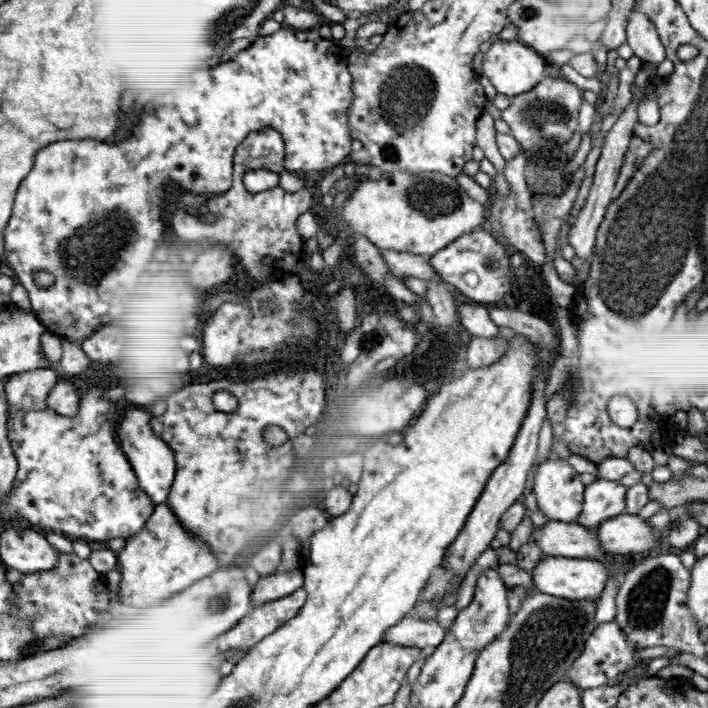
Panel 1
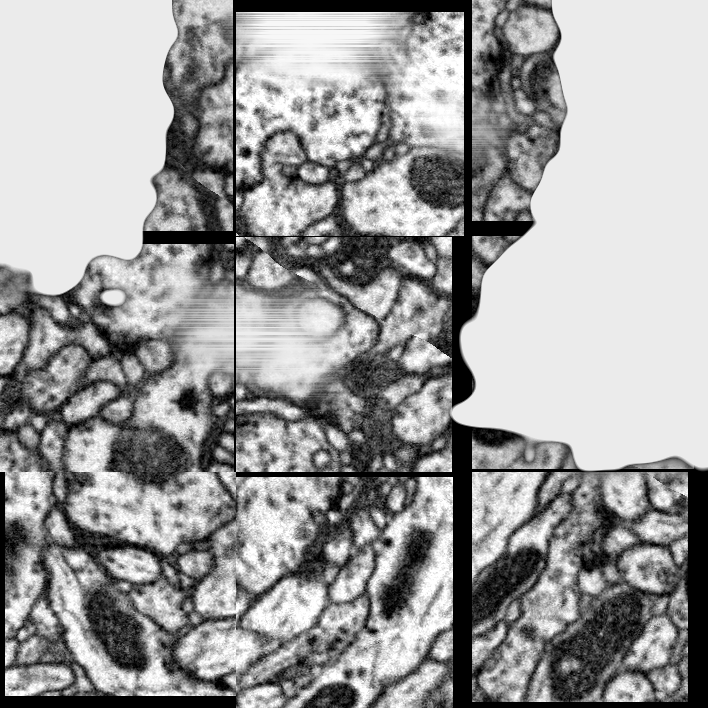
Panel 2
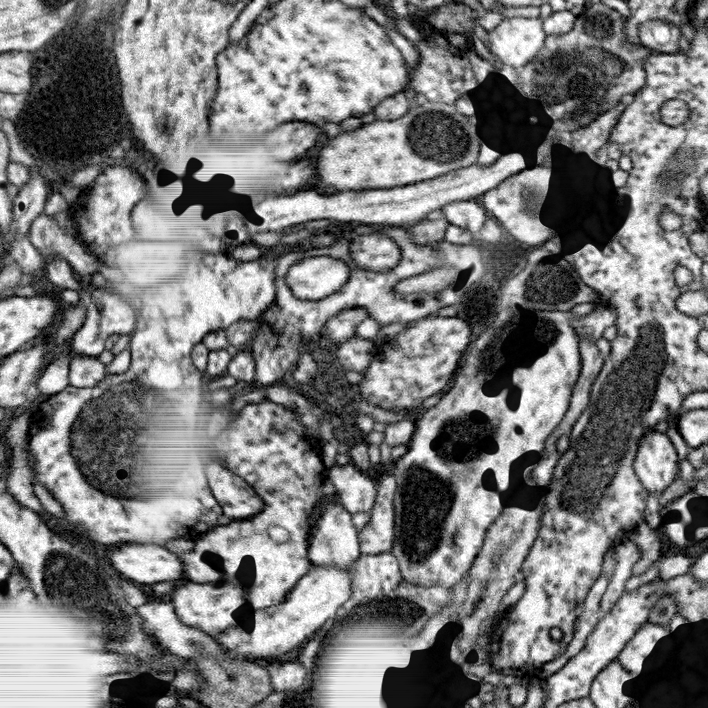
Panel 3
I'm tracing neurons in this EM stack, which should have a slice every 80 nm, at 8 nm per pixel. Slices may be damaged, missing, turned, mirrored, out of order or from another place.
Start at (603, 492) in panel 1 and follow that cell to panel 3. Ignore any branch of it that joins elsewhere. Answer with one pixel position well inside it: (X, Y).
(697, 427)

